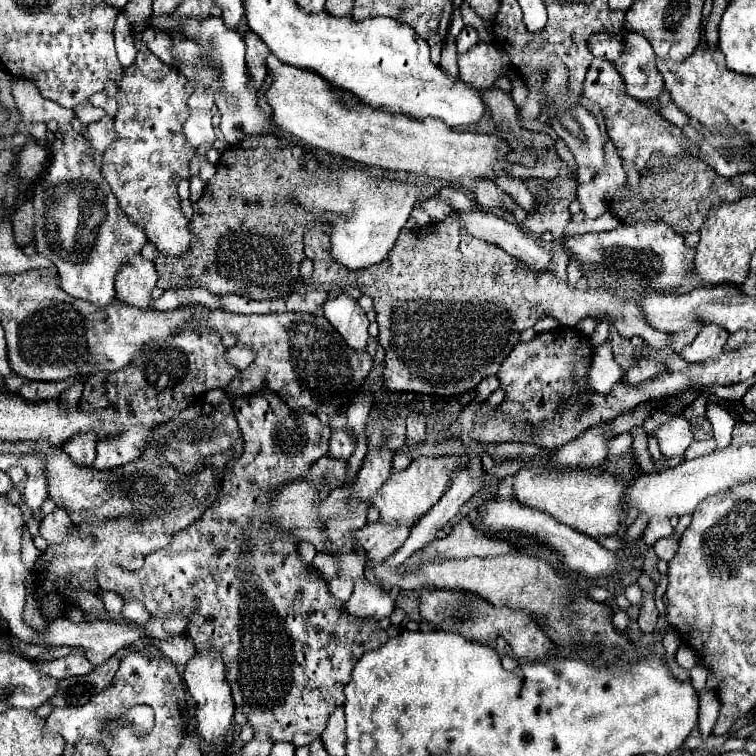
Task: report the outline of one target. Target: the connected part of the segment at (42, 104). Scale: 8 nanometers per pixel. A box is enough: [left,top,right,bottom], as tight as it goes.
[11,80,147,306]

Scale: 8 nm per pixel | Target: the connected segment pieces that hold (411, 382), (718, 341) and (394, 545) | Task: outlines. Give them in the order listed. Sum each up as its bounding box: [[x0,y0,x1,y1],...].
[[297,214,671,396],[679,324,729,362],[355,524,413,560]]

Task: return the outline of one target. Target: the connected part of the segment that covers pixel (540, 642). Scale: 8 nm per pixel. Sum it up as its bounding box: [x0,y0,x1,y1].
[419,590,553,662]

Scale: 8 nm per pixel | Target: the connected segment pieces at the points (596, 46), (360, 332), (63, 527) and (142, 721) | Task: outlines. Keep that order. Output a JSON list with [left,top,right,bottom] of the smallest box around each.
[[591,34,623,62],[323,296,369,352],[39,508,73,544],[123,706,153,736]]

